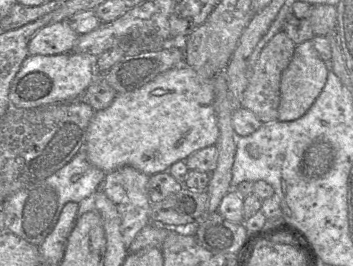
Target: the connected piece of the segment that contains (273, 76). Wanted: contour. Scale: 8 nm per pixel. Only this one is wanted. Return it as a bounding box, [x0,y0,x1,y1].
[241,31,296,123]

